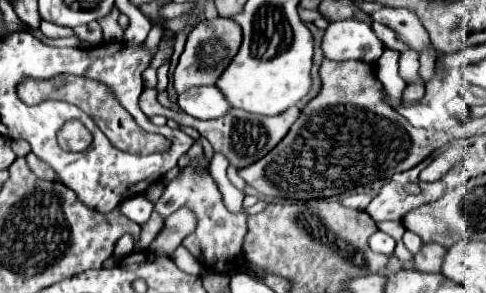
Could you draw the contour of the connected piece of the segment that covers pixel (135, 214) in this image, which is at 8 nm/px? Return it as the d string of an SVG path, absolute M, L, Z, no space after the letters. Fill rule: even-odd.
M135 195L135 197L129 197L123 203L119 203L115 209L119 209L119 213L125 215L127 219L143 225L151 215L153 205L143 195Z

